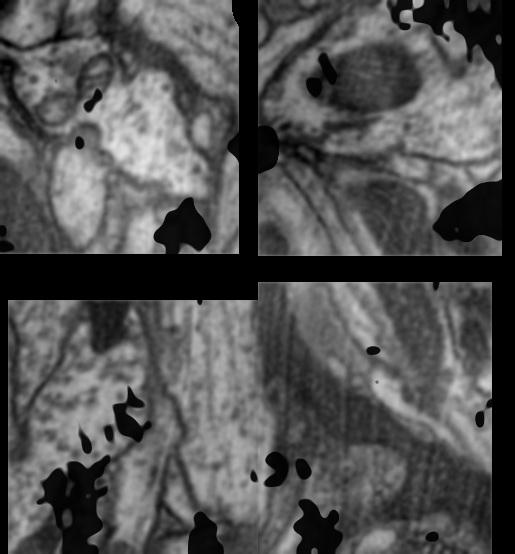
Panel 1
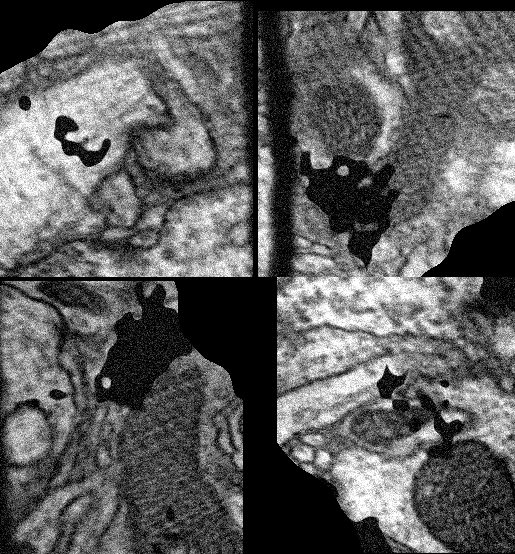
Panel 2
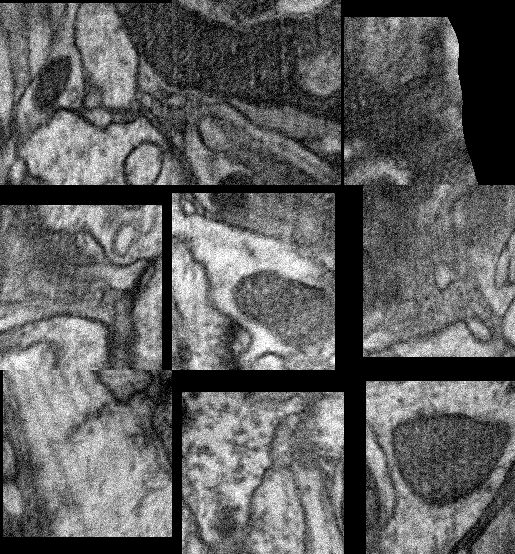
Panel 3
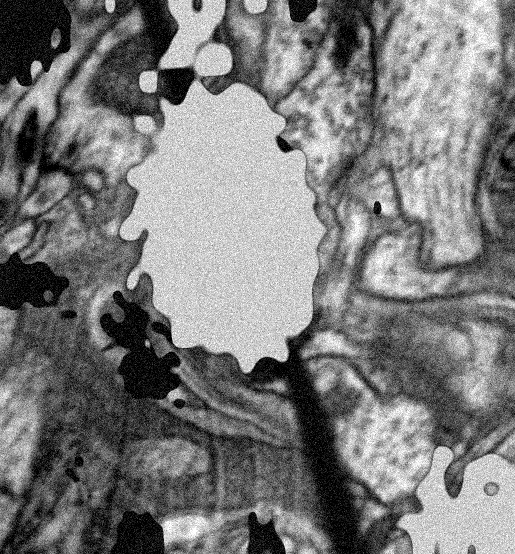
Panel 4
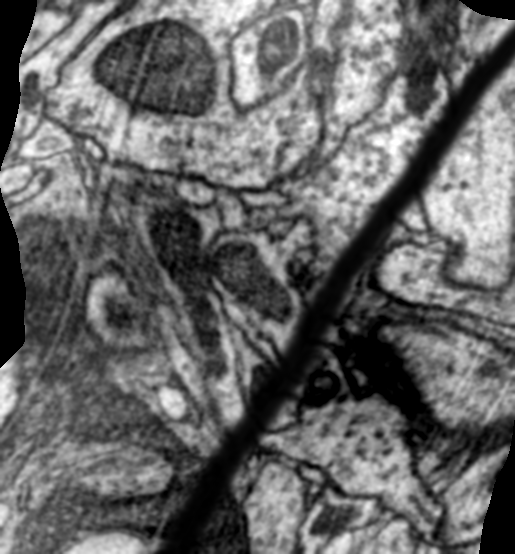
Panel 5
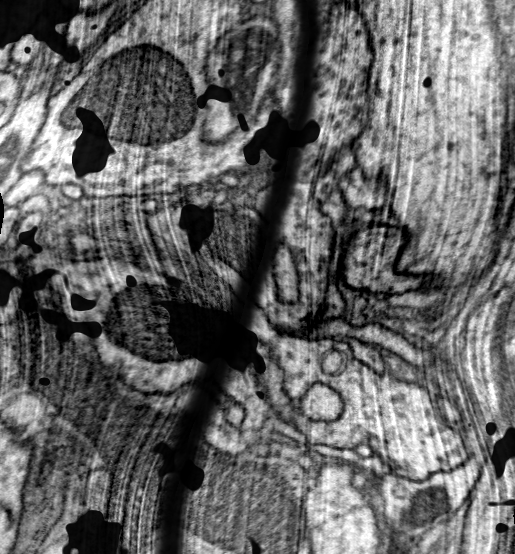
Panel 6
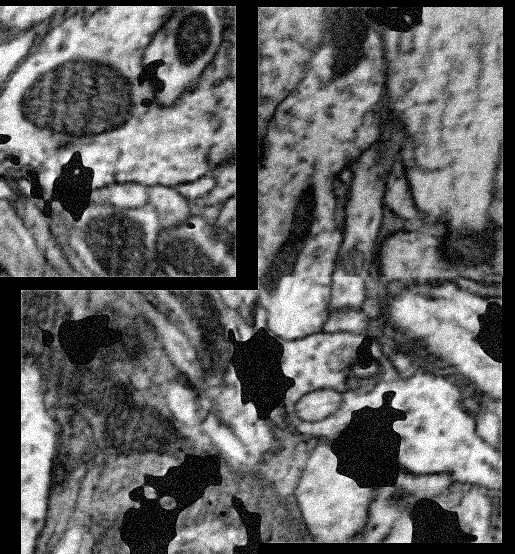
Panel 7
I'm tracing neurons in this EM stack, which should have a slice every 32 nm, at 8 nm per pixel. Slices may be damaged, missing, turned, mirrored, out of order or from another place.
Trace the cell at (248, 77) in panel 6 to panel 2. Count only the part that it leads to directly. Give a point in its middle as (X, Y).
(393, 427)

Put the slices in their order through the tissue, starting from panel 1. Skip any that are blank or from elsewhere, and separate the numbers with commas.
1, 7, 5, 4, 3, 2, 6

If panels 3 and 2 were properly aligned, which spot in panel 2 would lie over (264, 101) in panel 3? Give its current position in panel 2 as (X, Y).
(133, 532)

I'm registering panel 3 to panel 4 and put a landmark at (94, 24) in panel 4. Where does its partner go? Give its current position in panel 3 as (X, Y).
(510, 493)

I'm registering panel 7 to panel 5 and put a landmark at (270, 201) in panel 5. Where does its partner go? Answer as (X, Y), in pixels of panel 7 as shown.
(203, 186)

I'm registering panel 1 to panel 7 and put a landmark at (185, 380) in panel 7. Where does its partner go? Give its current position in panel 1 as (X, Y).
(385, 370)

